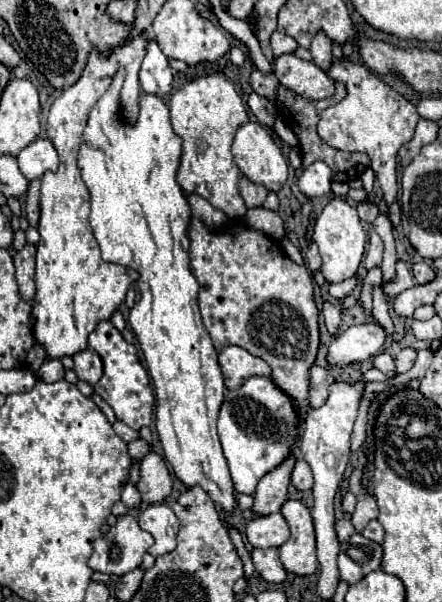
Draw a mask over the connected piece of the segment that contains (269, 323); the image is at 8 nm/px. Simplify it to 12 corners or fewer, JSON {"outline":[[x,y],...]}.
{"outline":[[189,225],[213,345],[265,359],[309,411],[307,267],[259,231]]}

